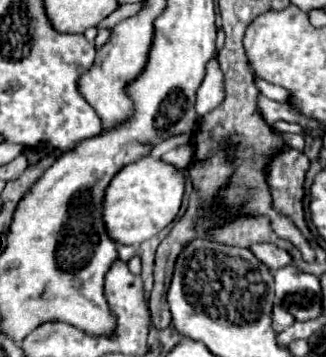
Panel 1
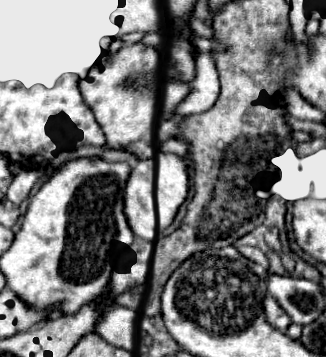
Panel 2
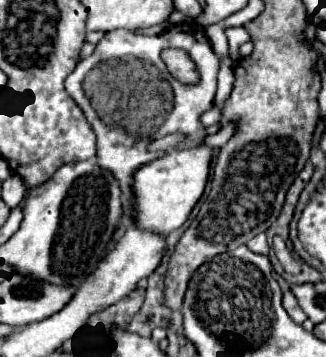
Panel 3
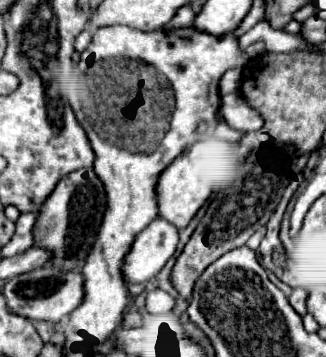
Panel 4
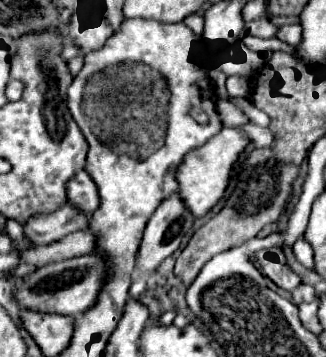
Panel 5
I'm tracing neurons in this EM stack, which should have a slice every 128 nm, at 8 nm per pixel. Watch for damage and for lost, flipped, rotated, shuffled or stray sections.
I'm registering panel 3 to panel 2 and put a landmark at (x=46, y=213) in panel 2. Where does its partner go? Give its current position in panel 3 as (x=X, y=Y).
(x=35, y=211)

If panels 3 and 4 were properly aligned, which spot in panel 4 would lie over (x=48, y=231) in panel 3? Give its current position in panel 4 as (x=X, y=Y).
(x=50, y=232)

